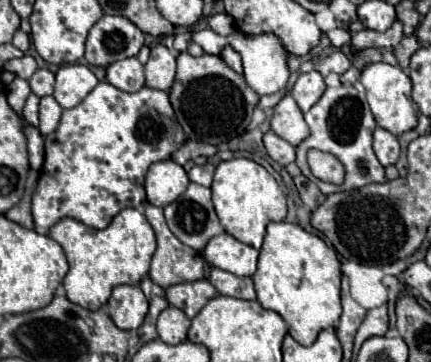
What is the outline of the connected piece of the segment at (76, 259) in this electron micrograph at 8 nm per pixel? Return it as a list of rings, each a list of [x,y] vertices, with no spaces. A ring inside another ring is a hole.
[[[123,209],[113,217],[109,227],[93,229],[85,223],[65,217],[55,223],[49,235],[63,247],[69,263],[69,273],[65,275],[63,287],[67,291],[67,299],[85,307],[85,309],[99,309],[111,297],[113,287],[117,285],[137,285],[143,275],[149,271],[149,261],[155,251],[155,233],[147,223],[145,215],[137,209]]]

